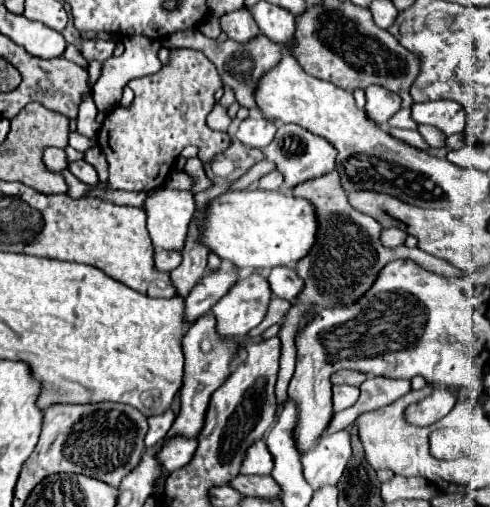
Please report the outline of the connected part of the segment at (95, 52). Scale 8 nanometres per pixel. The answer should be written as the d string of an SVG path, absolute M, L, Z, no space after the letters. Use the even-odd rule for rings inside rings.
M84 39L78 45L80 53L84 53L84 57L88 61L106 61L112 51L114 51L114 41L102 41L102 39Z

